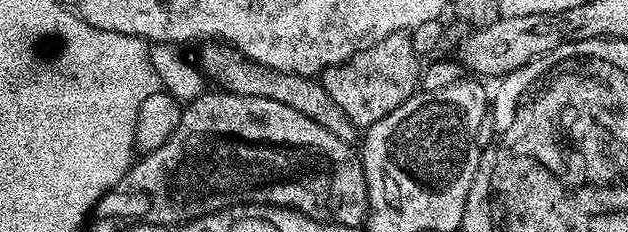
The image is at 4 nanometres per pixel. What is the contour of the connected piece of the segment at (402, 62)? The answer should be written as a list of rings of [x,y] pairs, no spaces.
[[[399,30],[358,52],[340,66],[326,68],[318,81],[324,86],[330,100],[346,112],[346,116],[358,128],[372,126],[382,116],[394,112],[412,94],[417,93],[420,84],[421,59],[412,47],[412,36],[407,30]]]

